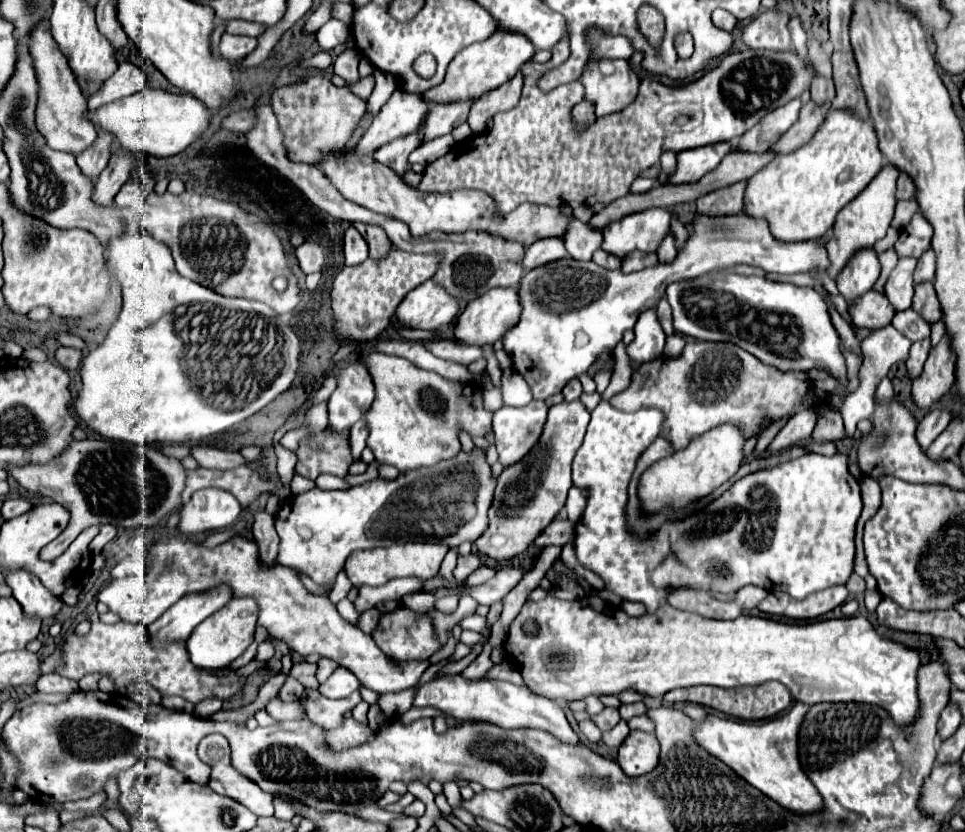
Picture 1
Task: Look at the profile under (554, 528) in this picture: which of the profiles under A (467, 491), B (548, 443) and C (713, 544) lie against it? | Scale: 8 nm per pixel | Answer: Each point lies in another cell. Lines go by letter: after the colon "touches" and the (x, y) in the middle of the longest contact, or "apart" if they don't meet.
A: apart
B: touches (543, 529)
C: touches (574, 532)

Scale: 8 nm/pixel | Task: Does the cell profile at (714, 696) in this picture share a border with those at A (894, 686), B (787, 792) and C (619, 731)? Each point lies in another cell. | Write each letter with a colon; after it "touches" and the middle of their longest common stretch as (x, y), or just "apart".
A: touches (735, 687)
B: touches (742, 720)
C: apart

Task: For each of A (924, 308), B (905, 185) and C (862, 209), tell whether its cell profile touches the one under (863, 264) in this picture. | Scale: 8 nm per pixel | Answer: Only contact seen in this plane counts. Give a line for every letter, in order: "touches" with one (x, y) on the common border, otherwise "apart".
A: apart
B: apart
C: touches (850, 258)

